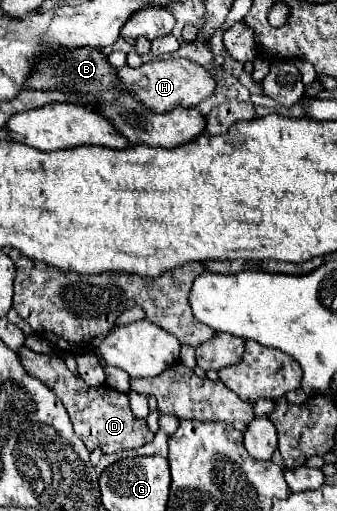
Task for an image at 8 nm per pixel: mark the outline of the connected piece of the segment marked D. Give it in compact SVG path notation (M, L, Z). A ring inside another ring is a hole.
M25 345L19 347L17 355L19 355L21 363L25 365L25 371L29 375L37 377L39 381L43 381L63 401L63 405L71 417L75 435L87 445L89 451L93 451L95 447L101 447L103 453L119 453L123 449L141 447L153 439L153 433L149 431L145 419L137 419L131 413L129 399L125 393L119 393L107 385L89 387L79 375L73 375L65 367L63 359L57 355L41 355L41 353L27 349Z

